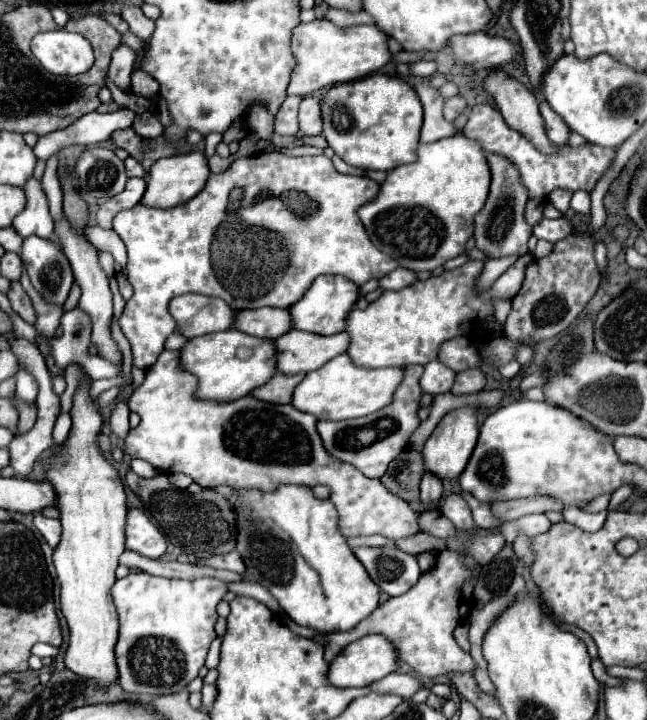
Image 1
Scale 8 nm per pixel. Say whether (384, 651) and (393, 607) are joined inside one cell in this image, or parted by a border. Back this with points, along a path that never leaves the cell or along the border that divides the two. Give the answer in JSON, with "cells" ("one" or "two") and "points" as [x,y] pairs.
{"cells":"two","points":[[329,665],[348,644],[368,634],[383,634],[386,638],[389,638],[391,643],[394,643],[394,646],[397,648],[399,661]]}

